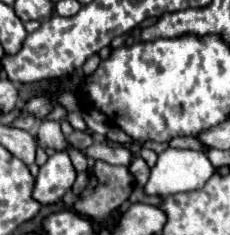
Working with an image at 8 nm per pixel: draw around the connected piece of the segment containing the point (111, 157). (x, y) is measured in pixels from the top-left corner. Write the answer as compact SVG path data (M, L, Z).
M92 145L84 151L86 157L94 157L94 159L102 159L110 165L124 165L124 167L130 167L132 159L134 159L134 153L126 147L108 147L108 145Z

